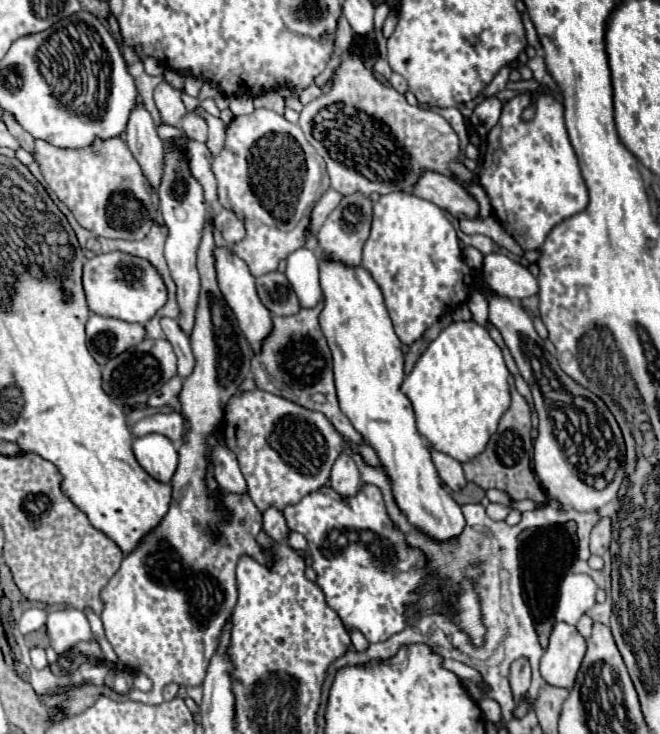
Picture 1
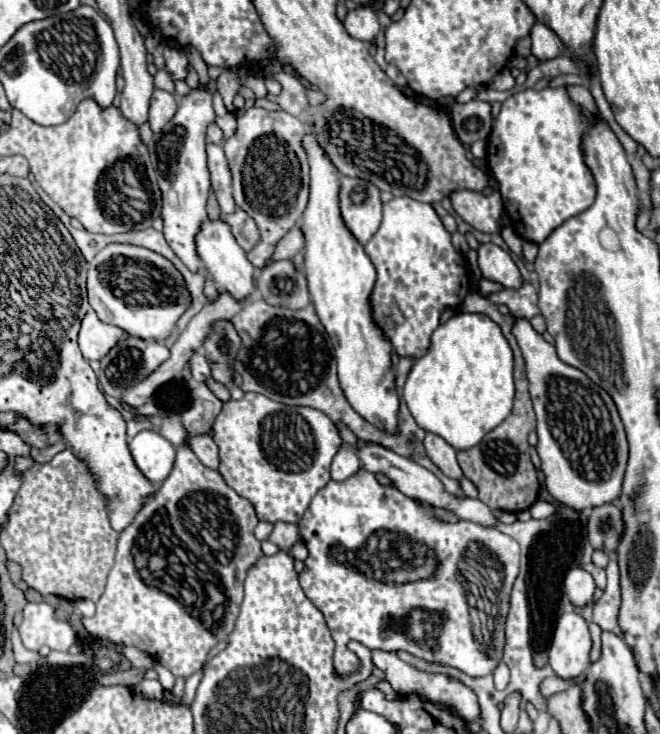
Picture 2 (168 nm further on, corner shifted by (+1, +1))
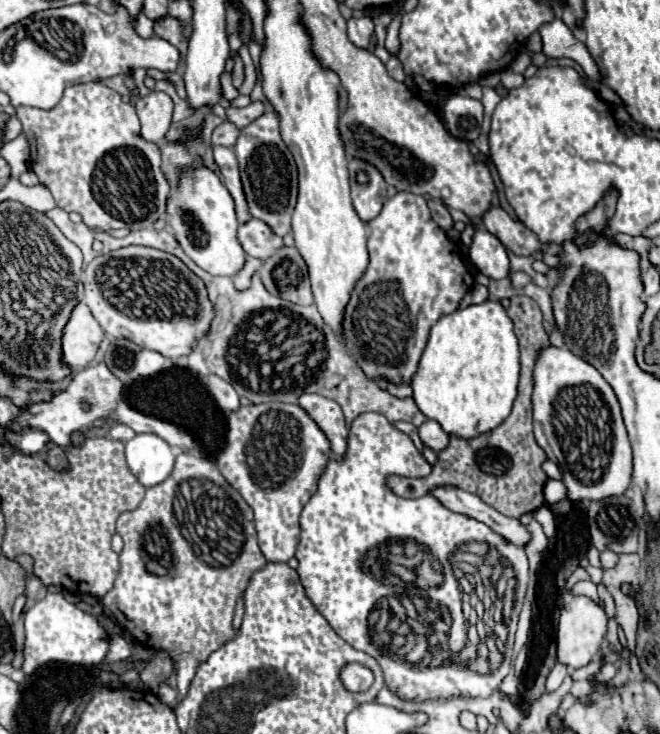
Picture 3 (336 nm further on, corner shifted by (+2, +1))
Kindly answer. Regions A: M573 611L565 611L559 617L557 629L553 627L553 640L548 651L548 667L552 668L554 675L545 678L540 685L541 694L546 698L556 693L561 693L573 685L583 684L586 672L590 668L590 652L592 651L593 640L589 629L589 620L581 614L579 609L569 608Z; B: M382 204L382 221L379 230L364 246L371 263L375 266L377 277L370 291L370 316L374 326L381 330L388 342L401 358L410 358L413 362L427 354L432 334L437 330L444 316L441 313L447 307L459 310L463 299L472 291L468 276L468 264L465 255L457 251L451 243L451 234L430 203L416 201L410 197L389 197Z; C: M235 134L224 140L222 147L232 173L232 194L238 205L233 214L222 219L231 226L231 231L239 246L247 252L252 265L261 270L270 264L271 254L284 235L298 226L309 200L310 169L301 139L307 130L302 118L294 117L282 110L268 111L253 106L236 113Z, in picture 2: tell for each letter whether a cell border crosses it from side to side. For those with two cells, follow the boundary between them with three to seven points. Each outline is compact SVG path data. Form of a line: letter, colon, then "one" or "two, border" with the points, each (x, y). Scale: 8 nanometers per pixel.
A: two, border (554, 674), (563, 678), (583, 676)
B: one
C: two, border (238, 208), (240, 207), (254, 221), (259, 231), (259, 240), (247, 252)

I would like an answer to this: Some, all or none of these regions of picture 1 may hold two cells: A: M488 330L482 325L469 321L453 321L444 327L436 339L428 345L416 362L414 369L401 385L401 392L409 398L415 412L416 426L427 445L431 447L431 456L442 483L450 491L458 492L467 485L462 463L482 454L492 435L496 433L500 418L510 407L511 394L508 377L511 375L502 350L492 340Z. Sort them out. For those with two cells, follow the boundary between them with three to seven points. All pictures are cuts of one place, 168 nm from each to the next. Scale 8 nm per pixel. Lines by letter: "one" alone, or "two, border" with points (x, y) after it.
A: two, border (431, 449), (447, 453), (461, 463)

